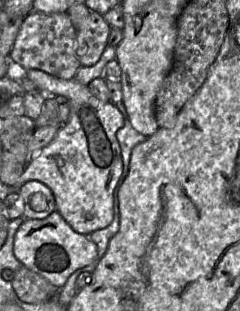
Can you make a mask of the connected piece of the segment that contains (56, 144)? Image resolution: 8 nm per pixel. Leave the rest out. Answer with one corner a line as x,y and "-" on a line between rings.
38,69
27,70
25,75
45,95
66,97
70,103
70,117
66,124
61,125
51,143
27,163
17,189
28,181
39,181
45,184
54,195
56,211
74,231
80,234
88,235
109,226
114,217
114,190
123,173
121,149
116,138
117,131
124,126
123,115
114,103
99,100
90,92
88,85
80,83
75,78
62,79

